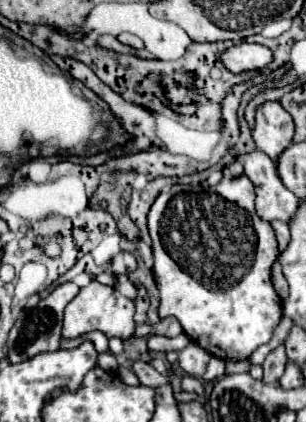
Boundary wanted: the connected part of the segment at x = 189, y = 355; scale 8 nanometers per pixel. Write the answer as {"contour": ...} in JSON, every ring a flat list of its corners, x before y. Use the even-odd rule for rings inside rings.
{"contour":[[190,343,186,349,180,351,180,369,192,377,202,377,206,371,206,365,210,361,210,355,198,347,196,343]]}

